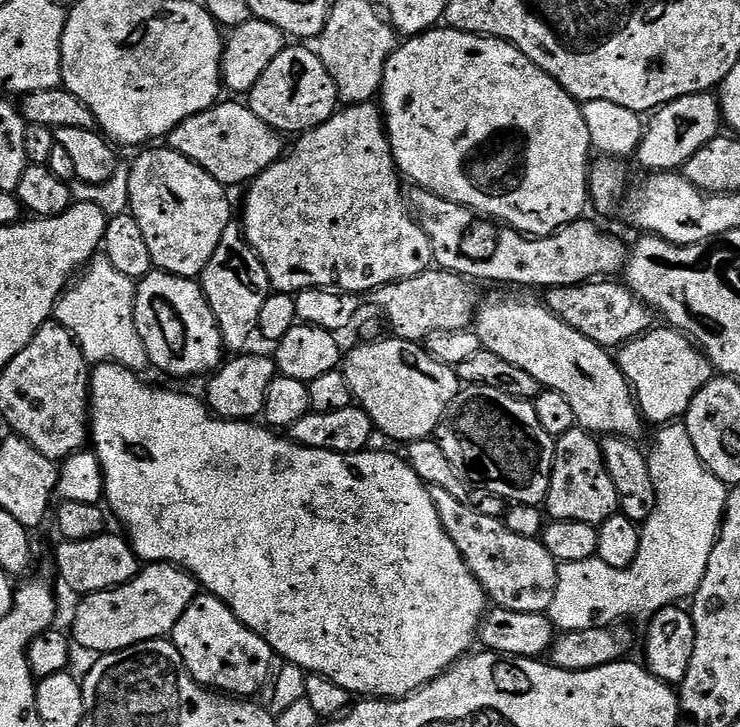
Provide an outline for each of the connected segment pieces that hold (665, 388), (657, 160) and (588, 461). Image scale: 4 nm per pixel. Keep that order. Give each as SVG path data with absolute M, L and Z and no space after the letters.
M667 326L653 327L623 345L618 352L618 363L632 388L641 417L655 426L683 421L690 410L690 402L694 402L694 394L714 376L708 357L684 333Z
M707 92L683 96L665 104L649 120L652 121L649 124L647 121L640 138L638 161L640 160L644 168L653 168L653 173L656 174L683 169L687 160L694 158L694 154L698 154L698 150L702 150L706 142L710 142L722 132L719 99Z
M579 426L555 437L555 441L554 466L546 501L547 515L552 520L586 522L597 526L604 524L606 518L617 515L620 512L620 499L618 490L614 490L610 470L606 470L601 441Z

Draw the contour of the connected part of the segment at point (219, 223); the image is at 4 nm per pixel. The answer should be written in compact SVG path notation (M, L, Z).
M152 146L128 168L128 207L142 226L153 265L161 272L196 278L203 273L222 234L233 223L225 185L167 146Z

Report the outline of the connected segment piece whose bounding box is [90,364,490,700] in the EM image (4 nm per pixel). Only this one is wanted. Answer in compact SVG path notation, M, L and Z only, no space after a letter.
M97 364L90 372L90 444L96 453L96 457L100 459L100 465L104 471L104 500L107 507L112 507L111 515L124 523L123 531L126 533L126 539L131 544L132 549L136 552L136 557L141 562L148 564L175 564L189 572L196 579L197 585L207 595L217 596L219 600L226 606L230 606L230 610L238 618L238 622L242 622L250 630L254 630L254 634L261 636L263 640L271 646L273 653L277 657L281 656L281 661L293 664L296 667L304 669L308 674L314 676L324 676L330 682L336 683L342 690L351 693L356 698L383 698L385 700L398 700L401 696L408 696L412 692L417 692L420 688L424 688L430 681L438 679L443 672L451 668L457 661L464 659L473 651L472 643L475 645L478 640L478 633L481 630L481 625L484 622L486 609L489 607L490 601L484 595L484 588L474 578L474 574L466 566L466 562L462 558L462 554L458 550L458 546L454 546L454 542L450 538L450 534L446 534L446 530L442 526L442 518L438 518L438 510L434 506L434 498L430 498L428 493L429 485L425 484L422 478L418 478L418 474L408 464L407 459L403 455L395 456L392 452L372 452L373 450L365 450L355 452L354 454L338 454L330 450L318 450L310 446L302 446L293 442L291 439L285 438L283 435L277 434L273 429L267 426L261 426L256 422L247 420L222 420L219 416L213 414L207 403L203 399L195 400L192 396L187 396L184 392L171 392L168 388L152 389L146 381L140 380L137 373L131 372L128 368L123 368L117 364Z

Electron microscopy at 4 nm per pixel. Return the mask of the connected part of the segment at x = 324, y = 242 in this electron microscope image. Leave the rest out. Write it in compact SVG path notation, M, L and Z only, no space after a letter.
M375 103L345 107L337 111L336 115L331 116L322 126L318 126L312 132L303 133L299 140L300 145L297 146L296 152L289 151L283 158L275 160L262 175L251 181L247 189L248 197L244 200L244 220L242 219L244 238L258 254L268 275L268 283L275 291L295 294L305 292L307 288L333 288L349 294L365 294L364 292L372 291L375 293L388 284L397 284L406 278L414 278L433 267L430 238L426 238L426 230L422 230L420 221L416 219L406 192L404 196L404 188L400 185L402 183L400 169L396 167L396 159L388 141L388 130L384 125L381 109Z

